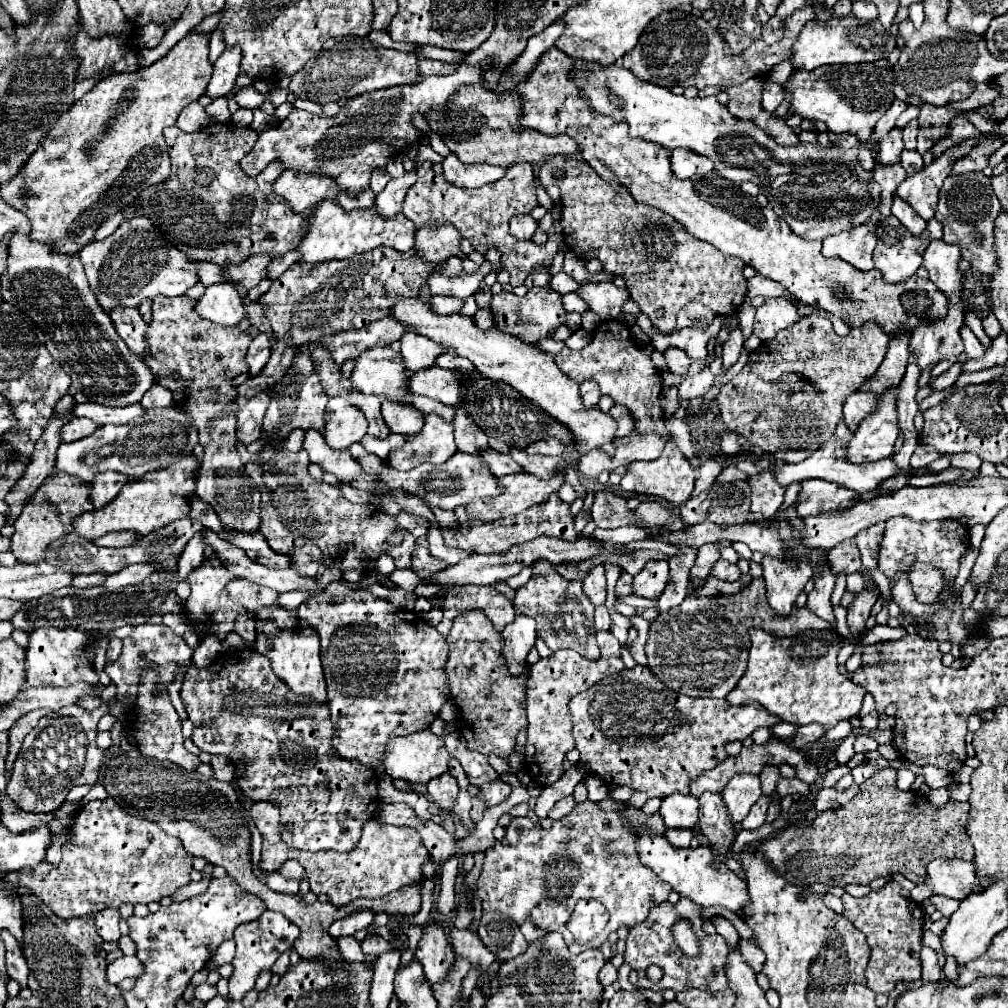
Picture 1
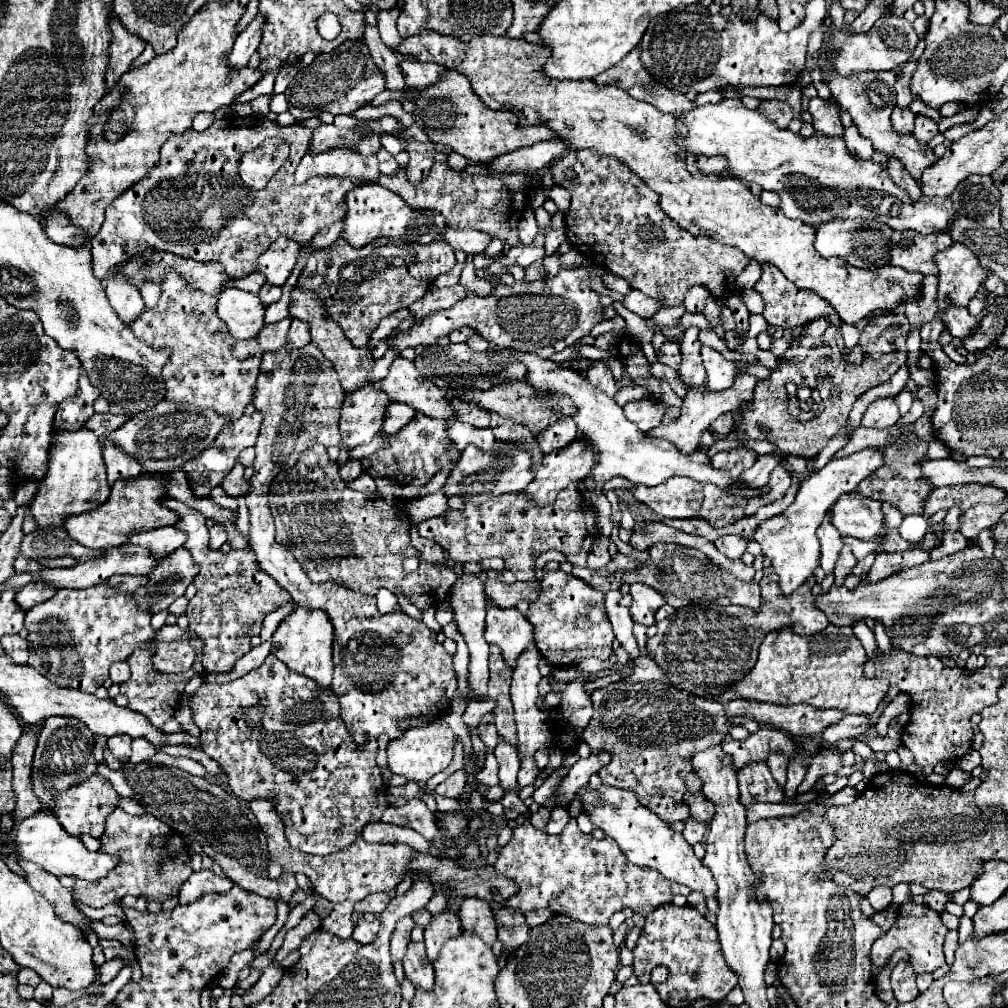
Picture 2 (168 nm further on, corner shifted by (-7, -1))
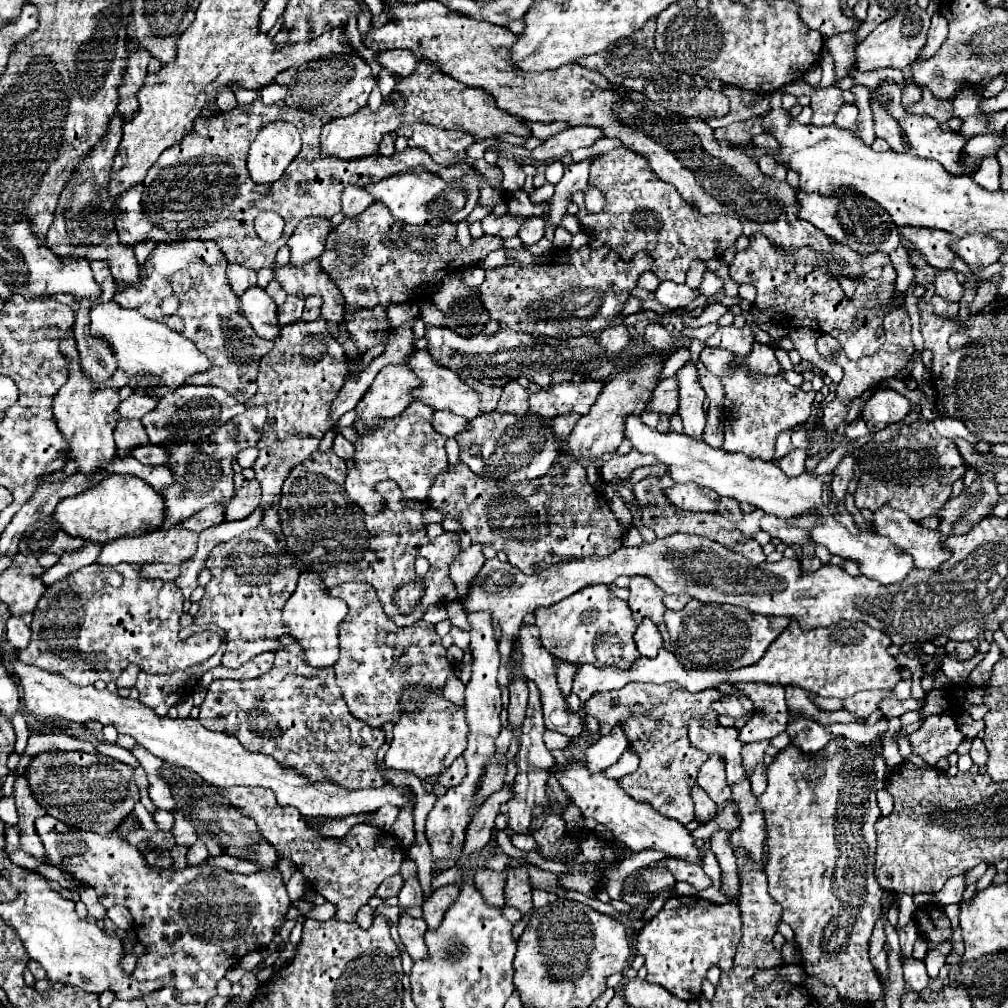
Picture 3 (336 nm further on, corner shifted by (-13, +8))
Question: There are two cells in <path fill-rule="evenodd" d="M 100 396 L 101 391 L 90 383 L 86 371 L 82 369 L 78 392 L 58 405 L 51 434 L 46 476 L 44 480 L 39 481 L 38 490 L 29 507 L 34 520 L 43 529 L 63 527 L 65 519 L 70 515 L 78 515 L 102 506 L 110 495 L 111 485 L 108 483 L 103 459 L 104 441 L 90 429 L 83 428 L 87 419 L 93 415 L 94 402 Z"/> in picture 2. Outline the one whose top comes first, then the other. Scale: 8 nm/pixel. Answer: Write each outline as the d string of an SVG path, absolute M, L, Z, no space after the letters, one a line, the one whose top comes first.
M82 369L79 375L78 392L58 405L51 438L55 438L62 431L78 431L83 428L87 419L93 415L94 402L100 396L101 391L90 383L86 371Z
M86 428L62 431L52 439L46 476L39 481L38 490L29 507L39 527L63 527L65 519L70 515L91 511L108 499L111 485L103 459L103 444L103 439Z

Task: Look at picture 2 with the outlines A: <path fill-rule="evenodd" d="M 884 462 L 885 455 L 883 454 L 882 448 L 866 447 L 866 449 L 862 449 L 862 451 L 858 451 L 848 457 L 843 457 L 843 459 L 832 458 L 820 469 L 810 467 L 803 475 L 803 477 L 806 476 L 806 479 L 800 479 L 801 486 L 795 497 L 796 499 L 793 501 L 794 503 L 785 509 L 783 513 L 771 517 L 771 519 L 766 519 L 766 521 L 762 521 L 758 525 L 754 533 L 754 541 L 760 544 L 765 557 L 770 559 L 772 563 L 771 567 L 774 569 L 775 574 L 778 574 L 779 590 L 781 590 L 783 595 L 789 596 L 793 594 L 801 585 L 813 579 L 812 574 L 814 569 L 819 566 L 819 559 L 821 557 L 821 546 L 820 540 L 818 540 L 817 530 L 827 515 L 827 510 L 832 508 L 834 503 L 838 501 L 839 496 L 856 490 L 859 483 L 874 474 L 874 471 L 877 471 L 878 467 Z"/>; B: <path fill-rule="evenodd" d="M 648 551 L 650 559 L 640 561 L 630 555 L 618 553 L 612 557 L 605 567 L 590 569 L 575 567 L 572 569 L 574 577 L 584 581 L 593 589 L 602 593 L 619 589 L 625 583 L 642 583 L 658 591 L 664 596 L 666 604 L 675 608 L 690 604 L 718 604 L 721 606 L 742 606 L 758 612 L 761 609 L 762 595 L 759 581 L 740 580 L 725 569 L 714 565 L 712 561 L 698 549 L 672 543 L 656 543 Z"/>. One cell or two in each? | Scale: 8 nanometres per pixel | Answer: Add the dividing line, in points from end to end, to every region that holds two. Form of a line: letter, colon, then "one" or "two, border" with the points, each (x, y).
A: one
B: one

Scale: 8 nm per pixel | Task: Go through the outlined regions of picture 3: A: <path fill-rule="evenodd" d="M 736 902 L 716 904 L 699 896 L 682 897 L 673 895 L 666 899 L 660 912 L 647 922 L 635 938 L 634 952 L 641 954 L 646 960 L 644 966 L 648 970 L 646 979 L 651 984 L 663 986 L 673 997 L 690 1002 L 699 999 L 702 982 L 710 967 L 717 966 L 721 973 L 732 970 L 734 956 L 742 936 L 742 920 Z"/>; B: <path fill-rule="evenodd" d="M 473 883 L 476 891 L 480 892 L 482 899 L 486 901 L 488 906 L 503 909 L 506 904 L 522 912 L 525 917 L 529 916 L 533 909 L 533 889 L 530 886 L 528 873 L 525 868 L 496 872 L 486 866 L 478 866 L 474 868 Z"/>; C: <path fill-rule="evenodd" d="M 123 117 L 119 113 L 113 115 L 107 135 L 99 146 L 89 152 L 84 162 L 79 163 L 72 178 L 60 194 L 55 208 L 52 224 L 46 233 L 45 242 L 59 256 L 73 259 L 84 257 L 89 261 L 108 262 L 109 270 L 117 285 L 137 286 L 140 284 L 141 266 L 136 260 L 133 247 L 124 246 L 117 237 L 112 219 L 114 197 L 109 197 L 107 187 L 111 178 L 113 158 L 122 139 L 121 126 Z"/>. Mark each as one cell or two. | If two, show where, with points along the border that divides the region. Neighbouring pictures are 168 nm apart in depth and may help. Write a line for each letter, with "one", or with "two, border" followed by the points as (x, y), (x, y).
A: one
B: two, border (507, 871), (503, 887), (505, 903)
C: one

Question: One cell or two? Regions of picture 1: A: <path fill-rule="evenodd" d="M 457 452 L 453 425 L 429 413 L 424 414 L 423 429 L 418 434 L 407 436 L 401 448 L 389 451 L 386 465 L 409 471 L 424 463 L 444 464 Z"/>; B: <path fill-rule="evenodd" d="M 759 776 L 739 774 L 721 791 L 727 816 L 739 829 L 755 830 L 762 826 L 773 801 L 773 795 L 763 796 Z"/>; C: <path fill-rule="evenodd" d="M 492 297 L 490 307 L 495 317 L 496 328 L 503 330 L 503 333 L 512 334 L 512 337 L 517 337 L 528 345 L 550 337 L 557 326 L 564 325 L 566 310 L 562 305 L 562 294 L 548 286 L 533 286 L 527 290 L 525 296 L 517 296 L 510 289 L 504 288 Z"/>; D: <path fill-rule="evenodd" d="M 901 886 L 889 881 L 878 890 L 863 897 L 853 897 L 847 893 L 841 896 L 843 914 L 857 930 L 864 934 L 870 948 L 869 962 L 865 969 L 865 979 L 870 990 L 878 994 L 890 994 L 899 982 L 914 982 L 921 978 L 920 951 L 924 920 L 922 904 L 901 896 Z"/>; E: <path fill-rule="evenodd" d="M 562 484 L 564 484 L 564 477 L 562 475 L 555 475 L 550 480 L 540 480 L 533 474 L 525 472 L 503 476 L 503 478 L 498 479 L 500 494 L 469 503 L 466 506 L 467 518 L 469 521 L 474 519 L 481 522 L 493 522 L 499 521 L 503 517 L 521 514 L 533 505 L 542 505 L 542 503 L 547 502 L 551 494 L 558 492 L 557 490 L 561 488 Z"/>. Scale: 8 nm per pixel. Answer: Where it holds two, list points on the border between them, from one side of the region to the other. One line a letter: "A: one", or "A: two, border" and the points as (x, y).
A: one
B: two, border (762, 795), (750, 807), (738, 827)
C: one
D: one
E: one

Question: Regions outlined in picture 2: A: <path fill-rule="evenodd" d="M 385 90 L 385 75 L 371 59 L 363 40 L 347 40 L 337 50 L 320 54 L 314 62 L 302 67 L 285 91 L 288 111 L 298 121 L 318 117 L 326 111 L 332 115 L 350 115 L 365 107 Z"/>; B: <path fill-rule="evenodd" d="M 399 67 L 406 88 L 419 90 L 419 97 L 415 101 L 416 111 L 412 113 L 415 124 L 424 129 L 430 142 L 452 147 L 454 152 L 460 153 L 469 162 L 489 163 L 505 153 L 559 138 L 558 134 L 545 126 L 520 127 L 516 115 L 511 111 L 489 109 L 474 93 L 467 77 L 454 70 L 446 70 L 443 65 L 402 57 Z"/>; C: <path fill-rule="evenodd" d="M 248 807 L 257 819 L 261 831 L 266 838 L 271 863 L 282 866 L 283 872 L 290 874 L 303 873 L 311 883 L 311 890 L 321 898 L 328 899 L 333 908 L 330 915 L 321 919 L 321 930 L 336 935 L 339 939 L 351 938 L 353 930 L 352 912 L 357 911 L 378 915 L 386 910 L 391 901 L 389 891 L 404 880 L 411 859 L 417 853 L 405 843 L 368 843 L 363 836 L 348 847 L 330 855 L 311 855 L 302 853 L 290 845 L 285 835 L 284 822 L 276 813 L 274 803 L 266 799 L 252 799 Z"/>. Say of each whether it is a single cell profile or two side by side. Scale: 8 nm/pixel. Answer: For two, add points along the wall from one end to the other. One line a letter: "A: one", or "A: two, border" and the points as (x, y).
A: one
B: two, border (446, 70), (435, 82), (419, 90)
C: two, border (387, 893), (380, 891), (368, 894), (353, 907), (355, 910)

